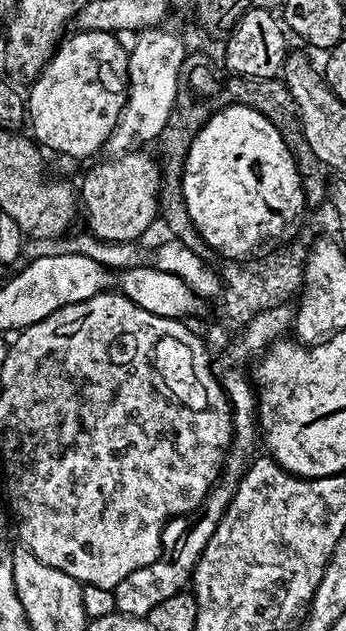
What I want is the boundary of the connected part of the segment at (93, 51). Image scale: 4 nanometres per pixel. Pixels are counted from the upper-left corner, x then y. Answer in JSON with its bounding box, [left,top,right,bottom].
[27,31,129,157]

